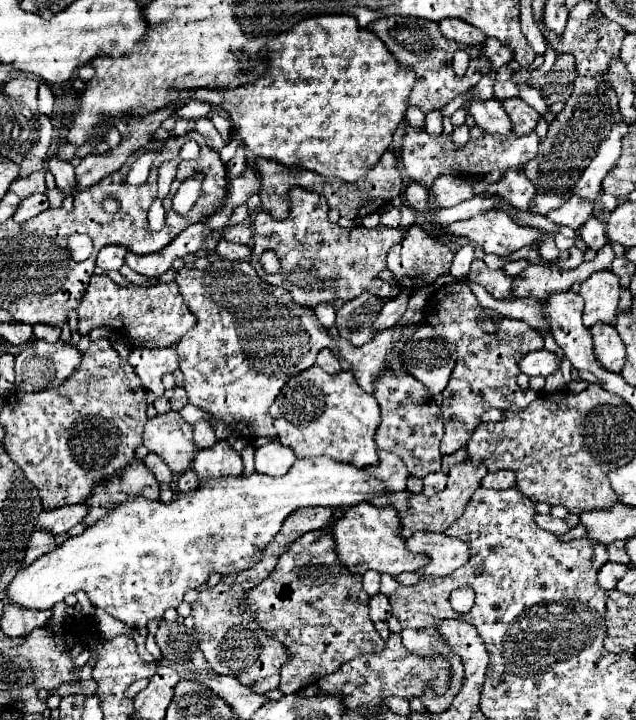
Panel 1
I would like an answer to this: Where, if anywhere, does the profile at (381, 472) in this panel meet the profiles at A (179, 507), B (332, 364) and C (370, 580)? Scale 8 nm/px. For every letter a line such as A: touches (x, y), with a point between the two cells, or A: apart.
A: touches (378, 478)
B: apart
C: apart

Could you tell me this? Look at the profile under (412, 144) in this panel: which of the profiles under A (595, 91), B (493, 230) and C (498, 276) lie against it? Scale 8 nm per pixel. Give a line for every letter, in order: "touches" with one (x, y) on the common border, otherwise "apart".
A: touches (533, 156)
B: apart
C: apart

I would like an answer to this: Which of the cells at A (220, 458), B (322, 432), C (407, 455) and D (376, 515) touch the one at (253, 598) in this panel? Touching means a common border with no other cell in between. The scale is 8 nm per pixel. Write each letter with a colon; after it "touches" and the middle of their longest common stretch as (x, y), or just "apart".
A: apart
B: apart
C: apart
D: touches (339, 560)

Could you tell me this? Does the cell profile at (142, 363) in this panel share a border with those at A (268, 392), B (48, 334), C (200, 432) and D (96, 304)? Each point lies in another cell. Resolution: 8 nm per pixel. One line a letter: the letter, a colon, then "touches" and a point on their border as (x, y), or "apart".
A: touches (177, 355)
B: apart
C: apart
D: touches (155, 347)

